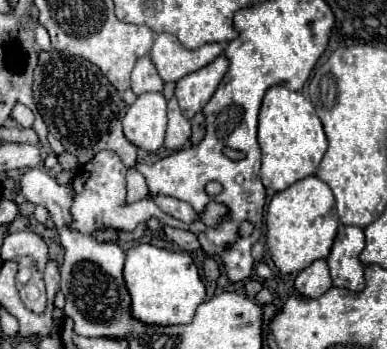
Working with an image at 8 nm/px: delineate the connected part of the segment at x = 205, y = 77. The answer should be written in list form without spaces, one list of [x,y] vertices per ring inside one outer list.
[[[219,55],[215,61],[211,61],[203,69],[193,71],[177,81],[175,97],[185,117],[191,119],[193,115],[201,113],[201,109],[205,107],[205,103],[211,99],[217,85],[221,83],[223,75],[227,73],[227,67],[229,67],[227,57]]]

